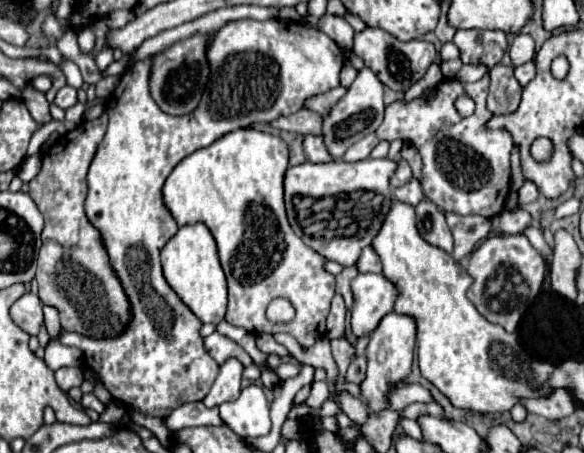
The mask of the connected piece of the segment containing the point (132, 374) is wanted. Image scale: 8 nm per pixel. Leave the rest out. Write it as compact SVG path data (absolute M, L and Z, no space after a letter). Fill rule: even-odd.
M279 18L263 22L239 20L225 24L213 34L207 58L211 66L211 76L207 90L193 114L169 116L159 110L159 106L149 96L151 58L141 60L129 70L125 70L119 86L107 100L109 128L87 174L89 194L85 200L85 212L89 222L99 230L101 242L109 254L109 264L129 298L131 322L117 338L95 340L75 332L61 334L61 344L79 348L83 352L83 368L99 376L113 400L123 402L123 406L139 414L155 418L167 418L177 406L185 402L203 400L219 372L219 364L213 362L213 358L207 354L203 338L199 334L203 322L181 302L181 298L171 290L161 272L159 252L167 244L167 240L173 238L179 230L177 222L173 220L161 198L165 178L185 156L213 144L223 134L237 128L247 128L249 124L271 122L279 116L289 116L301 110L303 102L309 96L337 88L339 72L345 64L341 48L327 34L317 28L309 28L303 22L287 22Z

